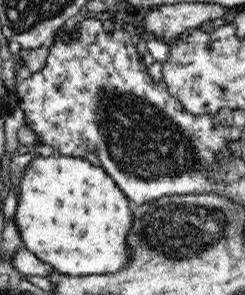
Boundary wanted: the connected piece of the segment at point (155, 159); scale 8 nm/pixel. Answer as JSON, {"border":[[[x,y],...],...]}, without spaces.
{"border":[[[75,18],[63,26],[47,45],[50,52],[45,67],[30,73],[29,78],[17,85],[18,107],[24,112],[25,125],[33,130],[41,144],[49,145],[56,154],[68,157],[84,158],[87,153],[97,153],[103,170],[115,180],[134,206],[173,195],[226,195],[229,184],[220,184],[204,172],[216,163],[216,154],[225,146],[229,130],[218,124],[215,114],[195,116],[185,110],[171,96],[164,80],[154,80],[129,32],[114,30],[106,34],[102,21]]]}

